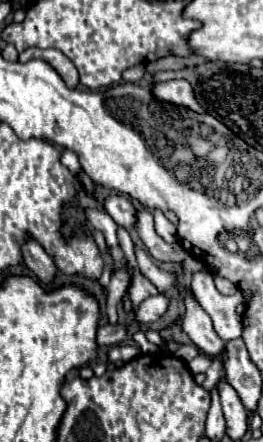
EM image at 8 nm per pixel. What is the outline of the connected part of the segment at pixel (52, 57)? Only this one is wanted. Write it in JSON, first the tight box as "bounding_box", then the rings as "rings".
{"bounding_box":[20,48,80,88],"rings":[[[28,48],[20,54],[20,62],[28,62],[28,60],[34,60],[34,58],[40,58],[44,62],[48,62],[66,82],[68,88],[76,88],[80,82],[78,82],[78,70],[76,66],[56,48]]]}

